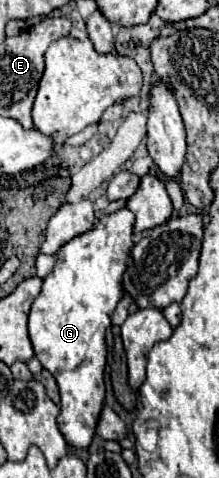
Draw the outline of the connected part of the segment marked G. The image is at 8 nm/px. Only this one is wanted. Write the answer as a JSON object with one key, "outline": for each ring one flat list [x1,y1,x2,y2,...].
{"outline":[[119,208,111,212,109,216,97,218,95,226,67,244,59,248,55,254,57,264,53,272,43,280,41,292,35,298,29,314,29,336,35,350,35,356,39,358,41,366,49,370,61,392,61,414,57,418,59,428,69,444,75,448,87,448,91,444,91,438,95,434,95,424,99,418,99,412,103,408,105,400,105,382,103,382,103,370,105,370,105,330,111,326,111,314,117,306,117,302,123,298,123,274,127,266,131,264,131,248,135,246,135,214,127,208]]}

